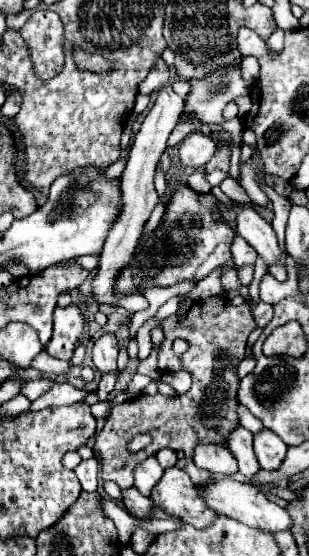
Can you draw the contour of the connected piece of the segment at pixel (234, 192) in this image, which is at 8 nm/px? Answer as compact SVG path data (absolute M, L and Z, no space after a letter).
M228 177L226 181L222 181L220 189L222 189L232 201L236 201L238 205L252 205L252 207L256 207L256 205L246 197L246 193L244 193L244 189L242 189L242 185L240 185L238 181L234 181L234 179Z

